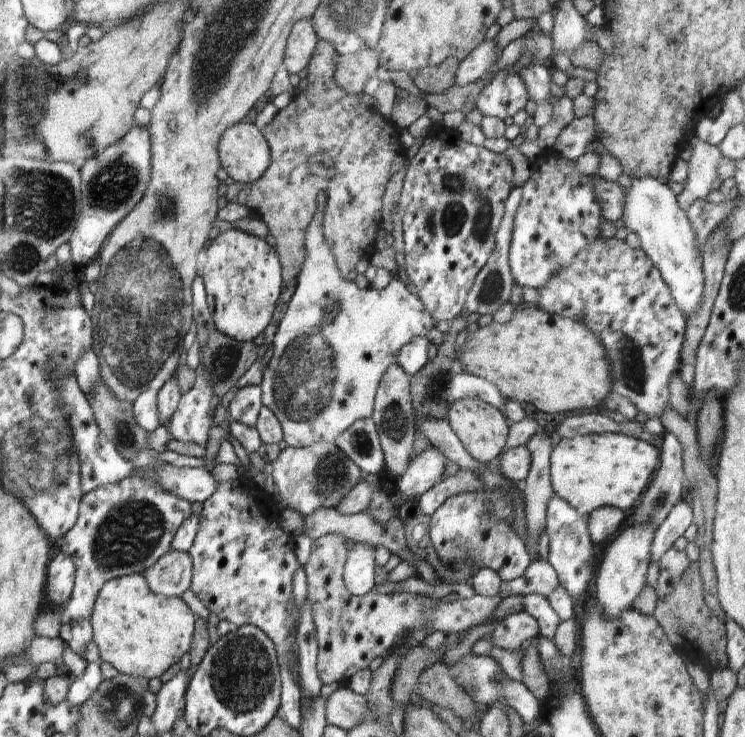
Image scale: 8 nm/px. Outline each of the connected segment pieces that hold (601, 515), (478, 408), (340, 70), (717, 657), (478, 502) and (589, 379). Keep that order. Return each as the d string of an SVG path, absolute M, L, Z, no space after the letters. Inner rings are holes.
M602 506L588 515L588 531L593 545L614 538L627 515L620 508Z
M456 400L449 406L446 420L464 448L468 450L468 454L472 454L472 458L478 462L492 463L504 451L510 426L498 408L479 400Z
M375 49L363 50L350 55L342 55L336 64L334 82L348 94L360 95L364 84L376 75L380 58Z
M691 562L688 570L684 570L680 582L676 584L674 592L668 594L668 598L664 600L657 600L652 616L662 626L668 641L676 650L684 652L710 672L720 666L728 667L726 626L706 605L703 586L700 566L698 562ZM704 658L708 658L709 662L704 662Z
M486 491L460 492L450 496L430 517L428 535L436 554L444 564L452 567L456 562L472 562L476 568L491 569L503 582L522 577L533 557L522 538L515 532L513 524L496 520L486 506Z
M539 307L515 308L512 318L506 324L492 322L490 326L479 327L464 344L460 360L456 360L456 363L458 371L474 374L496 384L502 396L555 416L594 408L612 393L612 366L608 364L600 338L584 322L550 314Z

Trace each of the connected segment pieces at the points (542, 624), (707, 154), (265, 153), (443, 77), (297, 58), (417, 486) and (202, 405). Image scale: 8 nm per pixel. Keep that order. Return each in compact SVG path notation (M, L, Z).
M533 593L525 595L522 598L522 606L524 611L538 622L539 636L553 640L561 621L547 598Z
M694 135L688 140L691 156L688 160L686 187L677 196L678 205L687 209L697 199L706 199L710 194L712 184L719 176L720 160L724 158L719 146L713 146L698 140Z
M242 120L222 134L218 144L218 156L223 177L230 177L238 183L256 182L270 166L270 144L266 142L264 134L256 128L256 124Z
M450 57L446 58L444 62L438 66L430 66L413 73L412 79L414 84L422 90L422 92L429 94L442 94L448 88L454 86L456 82L456 72L458 72L460 60Z
M302 18L295 23L288 36L282 64L288 70L288 75L299 75L304 68L308 67L318 41L314 24L310 18Z
M426 448L400 476L398 481L400 495L403 498L419 498L426 490L442 481L446 462L444 454L440 454L438 449Z
M202 364L195 372L194 386L192 390L181 396L167 429L171 439L184 443L194 442L206 447L216 408L222 402L222 398L212 392L214 388L208 382L208 378L204 378Z

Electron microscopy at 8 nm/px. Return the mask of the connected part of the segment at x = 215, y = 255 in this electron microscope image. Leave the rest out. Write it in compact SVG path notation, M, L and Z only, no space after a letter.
M242 230L220 233L208 246L208 260L202 270L206 297L217 332L235 341L253 341L272 320L282 292L282 266L278 254L265 240Z

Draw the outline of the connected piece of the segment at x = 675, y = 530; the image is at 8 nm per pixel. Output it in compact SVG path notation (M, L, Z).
M684 500L666 516L666 520L658 525L651 545L651 561L659 562L660 558L672 548L675 541L682 537L688 527L693 524L693 511L688 500Z

